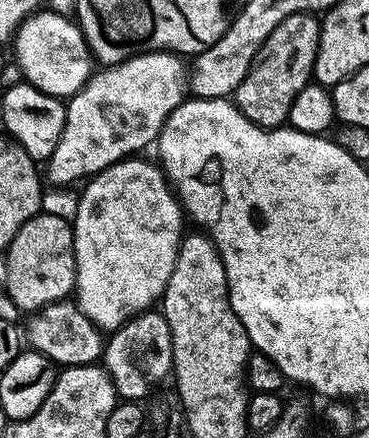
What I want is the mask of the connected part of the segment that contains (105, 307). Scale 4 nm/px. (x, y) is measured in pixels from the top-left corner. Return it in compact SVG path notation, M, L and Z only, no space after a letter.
M131 156L123 158L122 161L112 164L106 170L101 170L99 174L93 175L85 183L86 186L80 190L78 198L78 210L74 213L72 225L74 228L74 255L76 256L76 305L84 312L84 316L88 316L88 320L92 320L94 325L102 332L113 332L121 328L124 323L135 318L137 314L147 313L151 309L150 306L161 299L162 293L166 291L168 280L172 276L172 268L178 259L178 248L182 245L184 237L184 229L182 230L182 218L184 222L184 211L163 171L157 165L154 166L150 162L145 162L142 156Z

